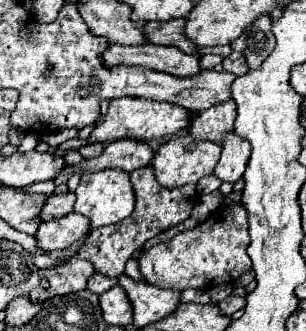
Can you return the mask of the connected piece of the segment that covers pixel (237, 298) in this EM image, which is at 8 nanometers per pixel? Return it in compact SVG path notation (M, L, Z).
M228 295L226 299L222 299L220 303L218 303L218 307L220 307L220 313L224 313L224 315L232 315L232 313L236 313L238 309L242 309L246 305L246 297L242 297L242 295Z

